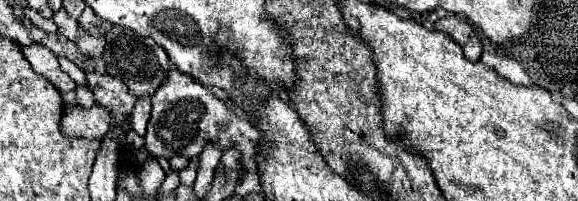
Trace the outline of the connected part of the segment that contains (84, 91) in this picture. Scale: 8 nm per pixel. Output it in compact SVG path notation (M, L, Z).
M79 85L79 87L75 89L75 103L73 103L73 105L79 105L79 107L91 107L93 103L95 103L95 99L93 99L93 93L89 91L89 87Z

